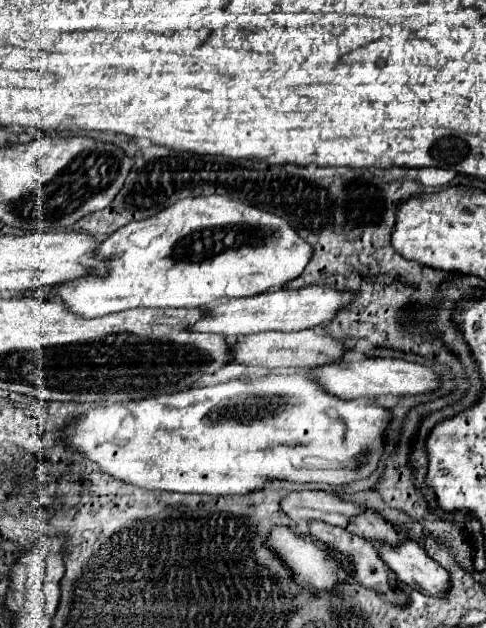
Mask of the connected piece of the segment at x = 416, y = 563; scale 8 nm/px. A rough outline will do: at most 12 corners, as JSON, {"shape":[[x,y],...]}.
{"shape":[[414,540],[374,544],[398,580],[446,598],[450,574]]}

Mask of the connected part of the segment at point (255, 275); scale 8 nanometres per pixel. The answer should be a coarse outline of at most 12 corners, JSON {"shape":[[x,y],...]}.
{"shape":[[184,198],[50,288],[98,318],[284,288],[312,246],[280,216]]}

